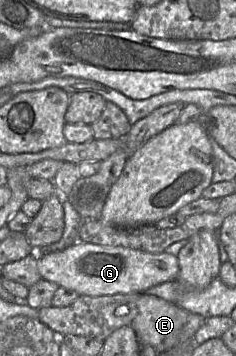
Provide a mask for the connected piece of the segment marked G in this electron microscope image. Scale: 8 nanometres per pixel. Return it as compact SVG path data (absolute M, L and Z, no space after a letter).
M76 242L64 250L42 254L37 259L37 267L44 280L88 296L145 293L151 287L176 280L179 273L177 256L166 252L153 254L122 246L85 242Z

